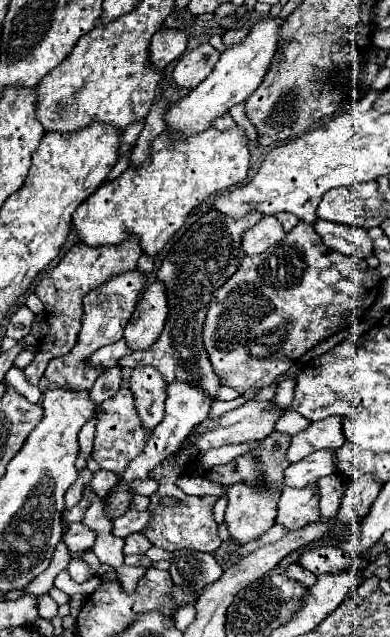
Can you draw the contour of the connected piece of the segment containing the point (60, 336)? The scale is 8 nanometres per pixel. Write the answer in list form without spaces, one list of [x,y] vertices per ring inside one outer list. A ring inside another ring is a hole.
[[[129,236],[129,240],[125,240],[123,244],[101,246],[101,248],[93,248],[83,242],[77,242],[73,248],[67,250],[67,254],[61,258],[61,262],[55,268],[43,272],[43,276],[35,288],[35,294],[39,296],[39,300],[45,306],[45,318],[47,318],[51,330],[41,340],[41,348],[39,348],[35,360],[23,370],[27,374],[27,378],[31,380],[31,384],[39,382],[47,364],[53,358],[61,358],[67,352],[71,352],[73,344],[77,342],[77,336],[81,330],[81,316],[83,316],[83,296],[87,292],[91,292],[93,288],[97,288],[99,284],[107,282],[111,276],[133,270],[137,266],[137,260],[141,254],[143,254],[141,244],[135,236]]]

